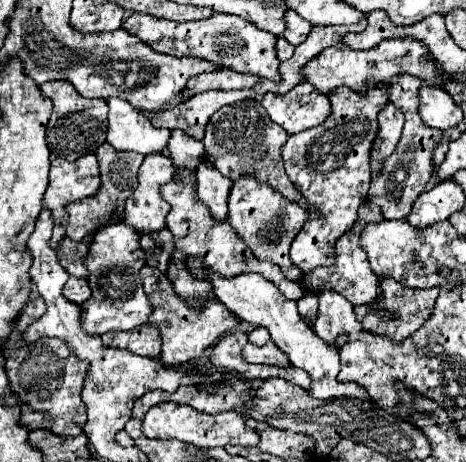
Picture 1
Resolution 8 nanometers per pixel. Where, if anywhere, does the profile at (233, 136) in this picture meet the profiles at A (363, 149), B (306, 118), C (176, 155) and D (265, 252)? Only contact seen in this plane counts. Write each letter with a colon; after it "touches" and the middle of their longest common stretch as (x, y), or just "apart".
A: touches (287, 174)
B: touches (271, 118)
C: touches (203, 149)
D: touches (272, 188)

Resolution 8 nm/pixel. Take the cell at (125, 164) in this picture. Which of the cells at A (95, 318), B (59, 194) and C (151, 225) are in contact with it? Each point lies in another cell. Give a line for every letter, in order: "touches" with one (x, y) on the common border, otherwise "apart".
A: touches (107, 226)
B: touches (87, 196)
C: touches (134, 189)

